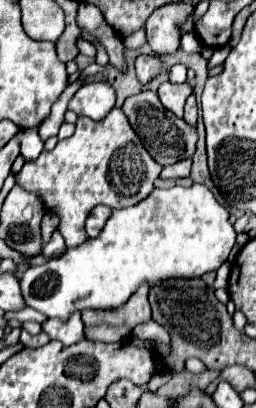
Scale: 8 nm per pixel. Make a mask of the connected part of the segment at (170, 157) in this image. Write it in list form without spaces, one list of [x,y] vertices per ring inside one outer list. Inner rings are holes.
[[[141,91],[139,95],[133,95],[125,101],[123,105],[123,113],[127,115],[133,131],[139,135],[139,139],[143,141],[145,149],[149,151],[149,155],[159,163],[159,165],[173,165],[179,159],[189,159],[195,153],[195,143],[197,143],[197,131],[195,127],[191,127],[189,123],[185,123],[183,119],[175,117],[173,113],[169,113],[161,101],[157,99],[157,93],[153,91]]]

